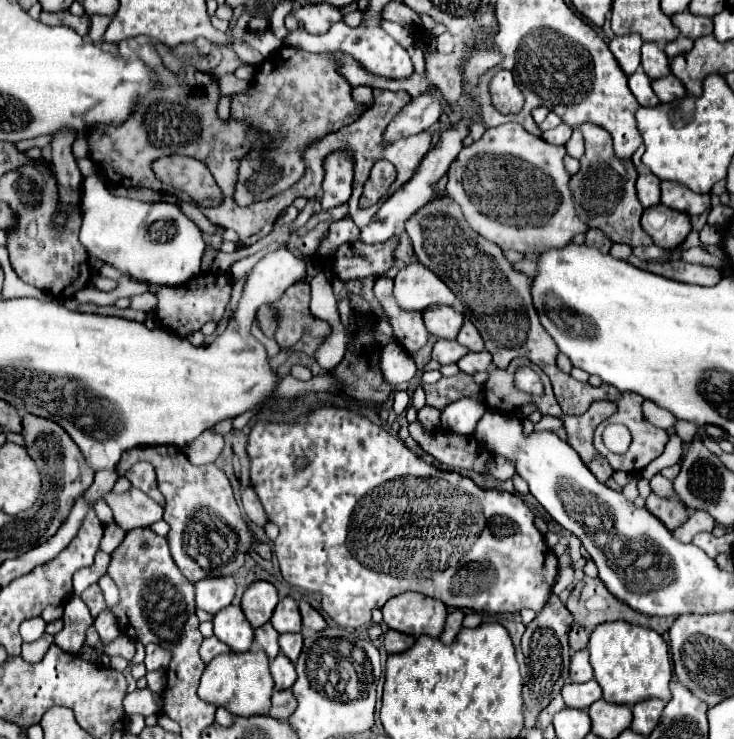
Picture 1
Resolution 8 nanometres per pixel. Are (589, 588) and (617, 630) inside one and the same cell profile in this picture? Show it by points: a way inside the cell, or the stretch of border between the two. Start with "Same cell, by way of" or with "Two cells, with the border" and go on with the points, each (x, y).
Two cells, with the border (587, 649), (590, 635), (594, 632), (594, 629), (602, 623), (612, 621), (627, 621), (634, 625), (640, 625), (640, 627), (653, 629), (662, 636)

